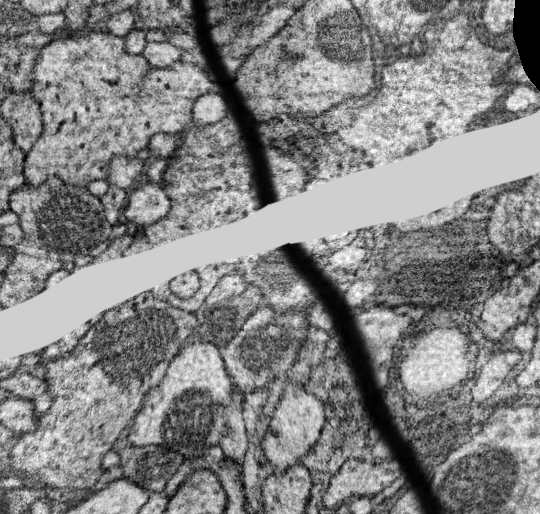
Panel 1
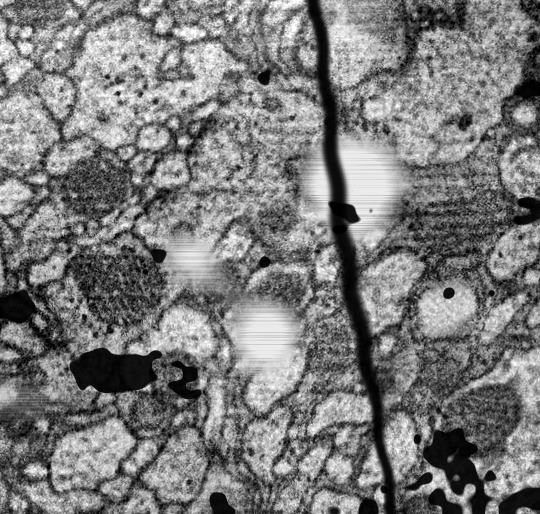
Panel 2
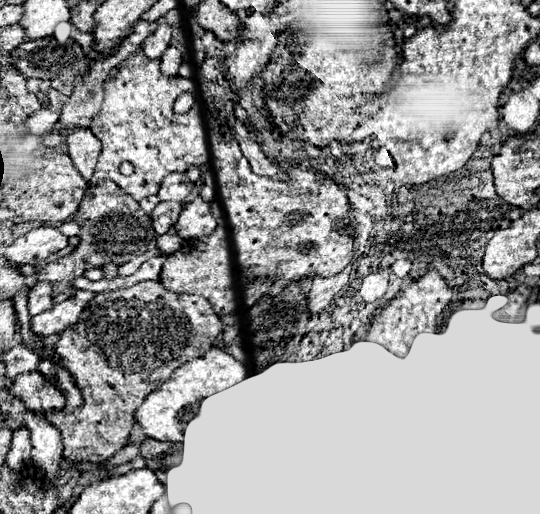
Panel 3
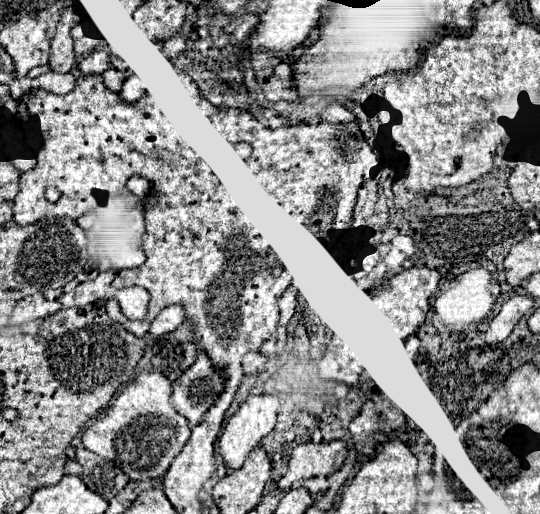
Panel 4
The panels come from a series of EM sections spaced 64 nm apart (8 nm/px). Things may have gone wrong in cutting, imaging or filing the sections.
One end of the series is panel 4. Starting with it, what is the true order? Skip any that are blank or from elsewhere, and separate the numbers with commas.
4, 1, 2, 3

